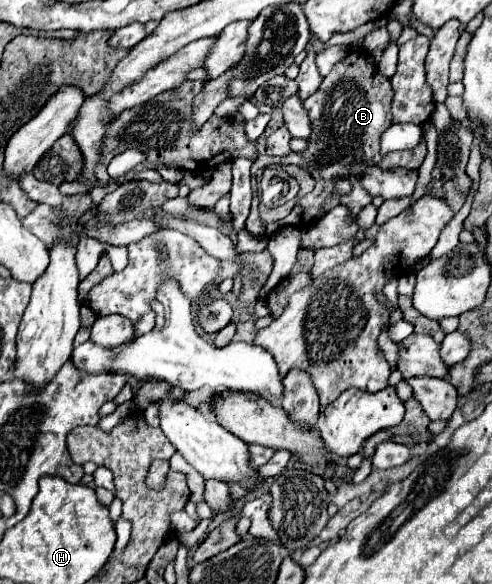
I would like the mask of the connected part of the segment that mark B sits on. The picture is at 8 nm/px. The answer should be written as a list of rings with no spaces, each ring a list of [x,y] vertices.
[[[351,48],[347,52],[345,58],[341,58],[333,70],[323,78],[319,90],[309,96],[303,106],[309,114],[309,120],[311,124],[317,124],[317,132],[311,134],[311,138],[307,140],[307,148],[301,152],[301,154],[295,154],[291,152],[287,157],[274,157],[274,164],[277,166],[281,165],[290,165],[297,164],[301,168],[311,168],[315,166],[321,176],[315,176],[315,178],[321,178],[321,180],[333,180],[333,178],[347,178],[351,182],[351,192],[349,194],[343,194],[339,204],[347,206],[349,210],[349,218],[353,218],[363,206],[371,204],[371,194],[359,184],[359,176],[361,176],[361,168],[357,166],[381,166],[385,170],[393,170],[393,168],[419,168],[425,160],[425,154],[427,154],[427,146],[425,146],[425,140],[423,144],[419,144],[419,148],[413,148],[413,150],[403,150],[403,152],[393,152],[391,156],[387,158],[381,158],[379,154],[379,138],[381,134],[393,124],[393,116],[391,116],[391,96],[393,96],[393,90],[391,90],[391,82],[389,78],[385,78],[377,66],[369,64],[369,54],[367,50],[361,50],[361,48]]]

